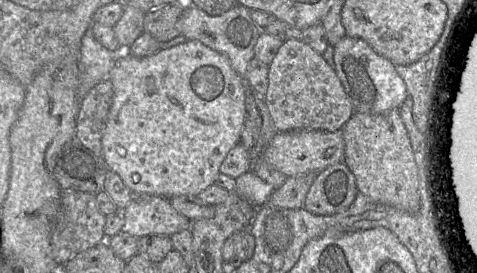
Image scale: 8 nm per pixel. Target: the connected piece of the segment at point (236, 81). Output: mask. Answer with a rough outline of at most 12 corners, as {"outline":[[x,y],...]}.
{"outline":[[187,40],[117,55],[102,157],[134,196],[197,196],[246,82]]}

